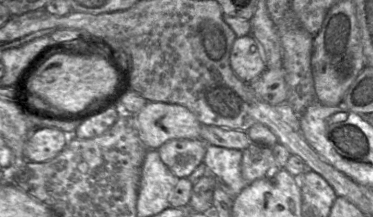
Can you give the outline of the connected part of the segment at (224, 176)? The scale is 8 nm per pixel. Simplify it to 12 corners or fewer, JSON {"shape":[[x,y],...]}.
{"shape":[[207,145],[188,177],[225,183],[237,197],[249,184],[241,174],[243,151]]}

